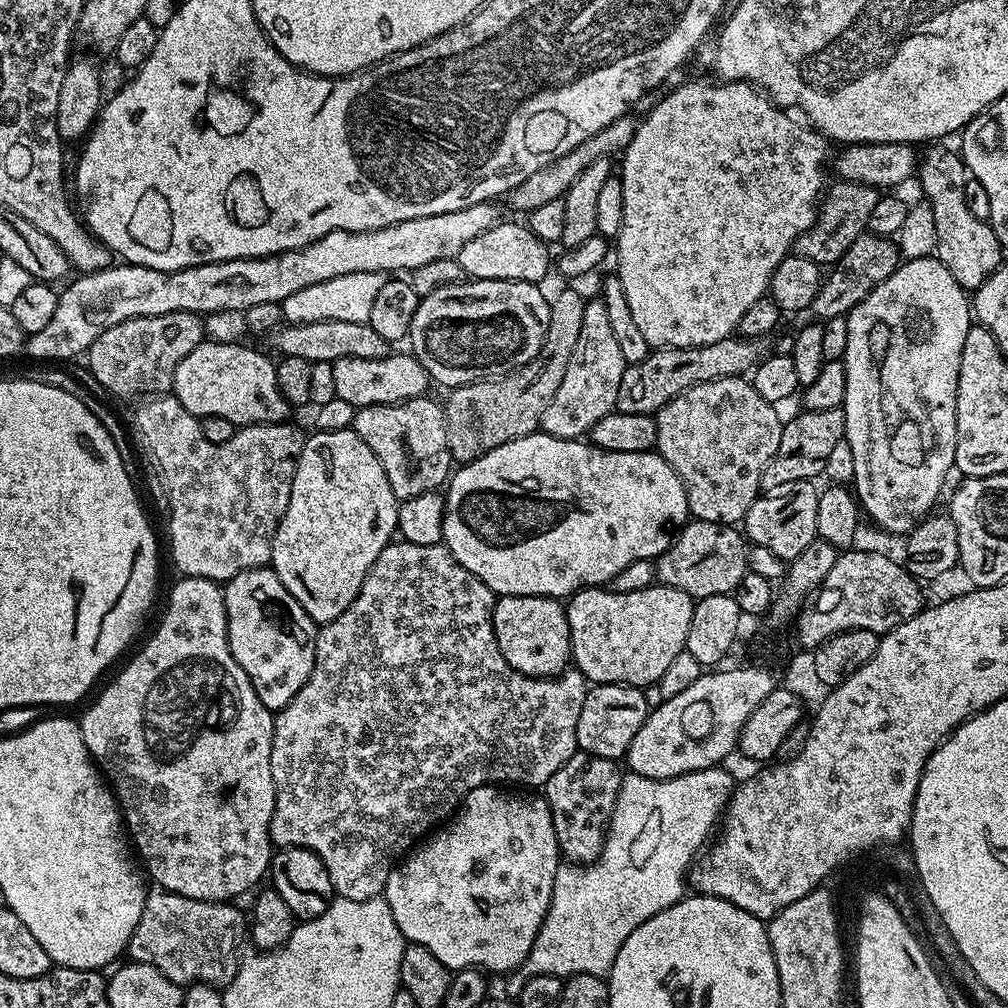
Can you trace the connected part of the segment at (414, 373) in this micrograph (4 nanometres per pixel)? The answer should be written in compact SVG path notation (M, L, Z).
M389 354L383 360L378 358L338 358L332 361L334 390L339 403L349 404L352 410L366 406L401 404L417 400L429 390L430 377L415 355L395 356Z

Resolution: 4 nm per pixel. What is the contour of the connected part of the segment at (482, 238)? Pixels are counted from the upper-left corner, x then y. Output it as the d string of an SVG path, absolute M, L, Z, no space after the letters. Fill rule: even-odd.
M501 222L486 230L486 234L478 234L478 238L466 242L466 246L458 250L455 260L458 266L462 266L465 277L473 280L513 280L539 285L548 268L550 272L548 250L549 245L539 240L528 228L527 223Z

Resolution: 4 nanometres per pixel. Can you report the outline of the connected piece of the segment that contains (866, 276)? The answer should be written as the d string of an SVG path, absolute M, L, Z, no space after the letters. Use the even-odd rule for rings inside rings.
M871 234L859 236L850 246L850 250L846 250L846 254L842 254L840 261L834 265L835 270L829 271L832 273L823 277L814 302L810 302L806 310L795 313L794 320L797 320L797 325L803 326L847 316L854 310L854 306L858 306L858 302L866 298L866 294L870 294L870 290L874 290L874 286L878 286L878 282L886 282L886 278L894 274L901 262L902 257L895 239Z

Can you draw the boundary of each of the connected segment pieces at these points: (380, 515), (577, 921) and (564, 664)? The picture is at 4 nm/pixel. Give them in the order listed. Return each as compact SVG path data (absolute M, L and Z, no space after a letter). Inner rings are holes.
M351 427L332 428L329 432L316 432L304 441L304 449L298 458L298 470L294 474L294 486L290 490L290 502L282 522L274 534L271 567L278 574L282 586L306 610L306 614L318 626L329 624L354 602L368 571L374 566L378 554L393 543L397 535L398 501L382 462L358 438Z
M717 766L669 780L655 780L628 772L621 779L600 857L591 864L561 863L554 874L554 890L546 918L524 963L505 979L508 980L504 984L505 997L519 997L522 986L534 978L534 974L554 974L565 978L576 975L607 977L618 958L618 950L622 950L622 942L626 942L626 938L630 938L642 922L684 899L686 877L702 849L709 843L732 797L734 779L726 769Z
M501 596L492 606L492 625L502 658L527 676L554 677L569 667L572 659L570 626L565 605L551 596Z

